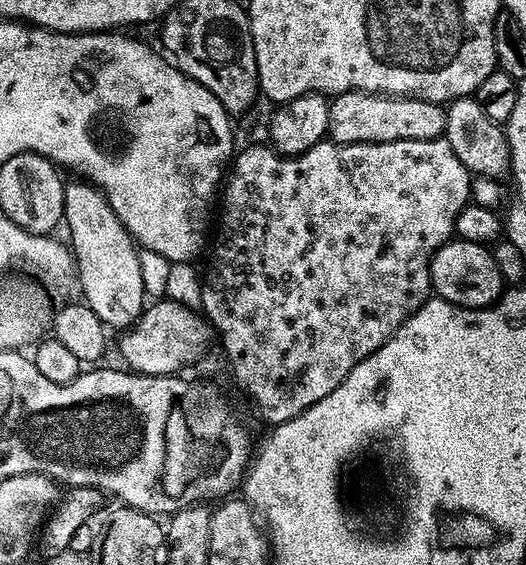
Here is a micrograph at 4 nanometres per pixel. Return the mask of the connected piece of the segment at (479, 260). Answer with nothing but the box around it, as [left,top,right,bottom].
[428,238,505,308]

